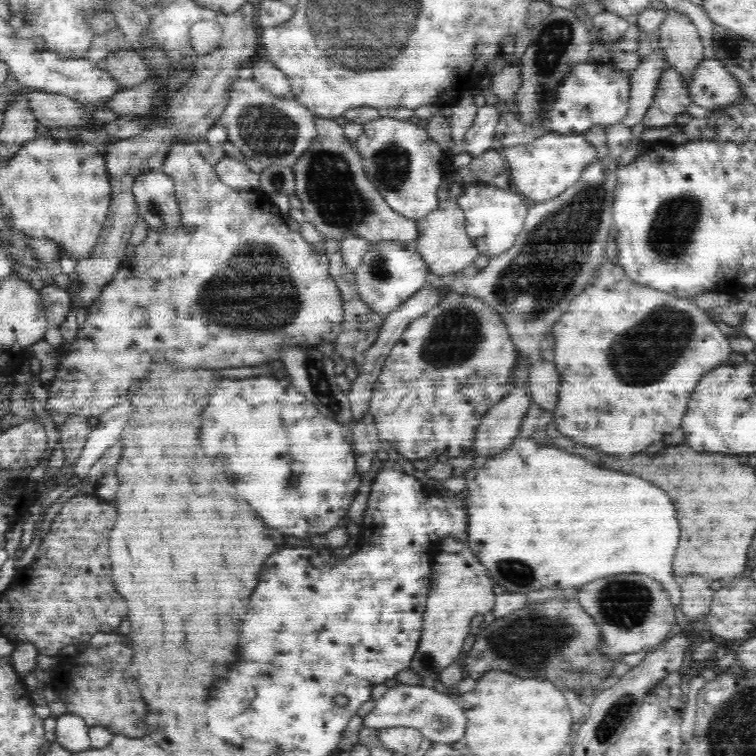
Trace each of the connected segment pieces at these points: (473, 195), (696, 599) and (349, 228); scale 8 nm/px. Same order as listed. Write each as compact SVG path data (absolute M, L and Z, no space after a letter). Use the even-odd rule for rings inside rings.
M490 183L463 189L464 192L457 196L455 201L465 214L465 231L472 245L476 247L479 254L487 253L491 259L510 250L526 222L530 206L528 199L518 191L500 189Z
M688 576L681 587L681 610L689 620L697 621L708 614L713 601L714 591L708 586L708 580L702 576Z
M317 117L318 134L314 142L305 150L304 156L293 165L295 176L295 196L301 202L305 220L315 226L324 240L336 239L342 243L356 235L368 243L400 241L411 245L419 236L417 221L404 218L386 204L378 189L368 179L358 147L350 142L344 129L335 118Z

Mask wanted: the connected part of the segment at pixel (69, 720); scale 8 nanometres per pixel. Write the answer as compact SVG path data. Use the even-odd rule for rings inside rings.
M68 712L56 718L55 734L57 743L73 753L82 752L92 747L88 734L89 726L77 715Z

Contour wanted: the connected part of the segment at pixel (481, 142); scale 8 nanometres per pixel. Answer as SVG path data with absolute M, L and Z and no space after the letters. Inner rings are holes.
M487 104L478 108L474 124L464 137L462 150L473 159L482 156L486 150L496 146L494 134L498 124L499 112L496 107Z

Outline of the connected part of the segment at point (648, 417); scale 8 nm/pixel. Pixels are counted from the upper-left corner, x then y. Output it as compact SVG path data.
M604 256L602 267L594 272L594 279L586 284L586 290L582 290L580 294L574 296L574 300L568 304L562 318L558 318L558 324L552 326L551 332L555 340L553 348L554 364L560 376L559 400L553 411L553 422L558 432L563 437L574 440L576 444L598 448L600 452L606 452L606 454L624 454L626 458L632 458L632 454L638 454L638 452L646 450L650 444L662 440L664 434L670 434L672 430L680 428L682 418L686 414L690 394L694 392L694 386L698 386L698 378L702 378L702 374L706 374L714 366L729 362L732 352L728 337L718 329L718 326L706 314L706 310L693 303L692 297L678 298L672 294L654 290L652 287L632 281L623 272L622 267L618 264L613 265L607 256Z

